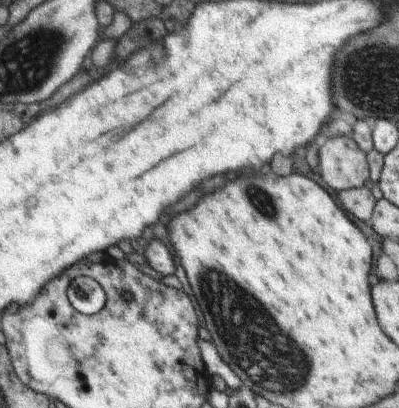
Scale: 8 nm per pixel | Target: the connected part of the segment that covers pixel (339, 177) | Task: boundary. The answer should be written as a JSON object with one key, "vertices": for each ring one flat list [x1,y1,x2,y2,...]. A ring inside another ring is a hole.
{"vertices":[[351,136,325,138,318,152,320,177,338,192,362,187,369,179,366,155]]}

